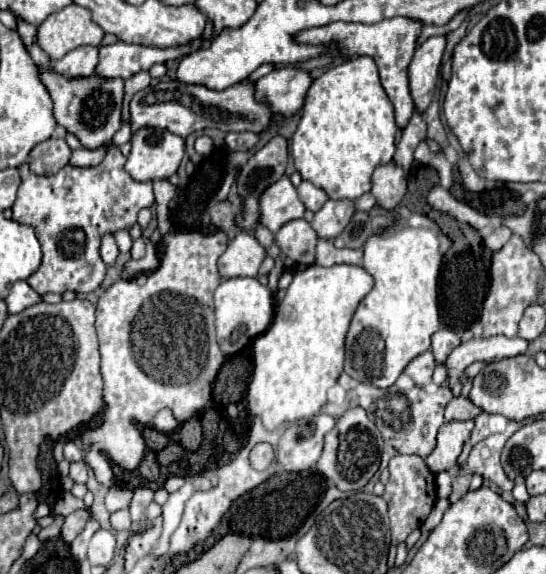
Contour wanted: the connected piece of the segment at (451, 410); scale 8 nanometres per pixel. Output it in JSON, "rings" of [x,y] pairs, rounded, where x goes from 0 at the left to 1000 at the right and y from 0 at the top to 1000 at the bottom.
{"rings":[[[828,693],[824,704],[817,707],[817,718],[813,718],[813,728],[817,735],[824,732],[868,732],[883,714],[875,707],[868,707],[857,693]]]}

